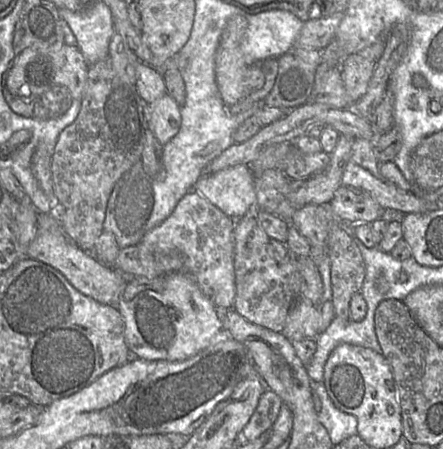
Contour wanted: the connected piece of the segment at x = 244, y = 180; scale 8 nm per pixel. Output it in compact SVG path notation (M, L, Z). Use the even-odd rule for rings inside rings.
M237 164L212 174L203 174L195 190L226 215L239 219L256 208L255 176L249 165Z

